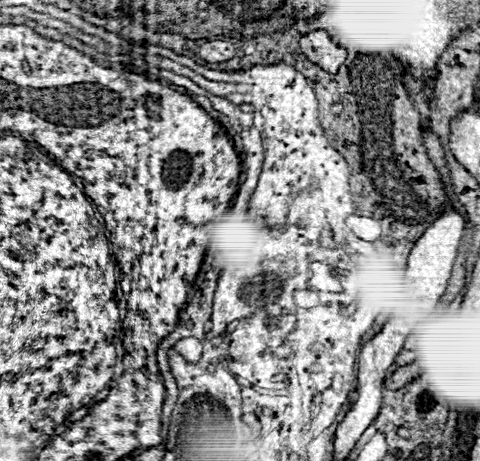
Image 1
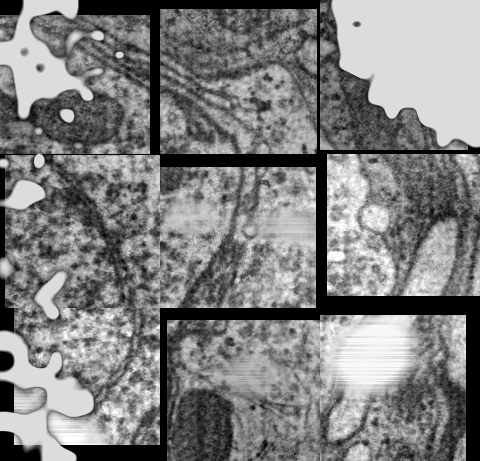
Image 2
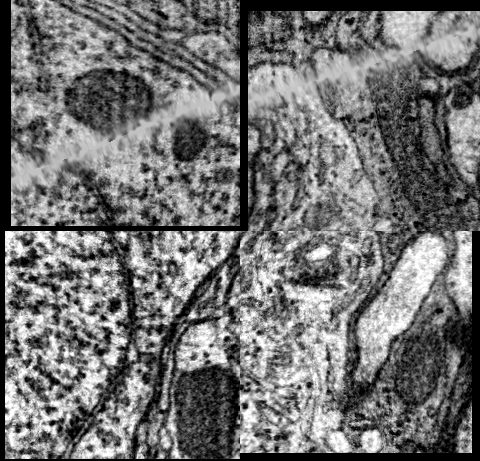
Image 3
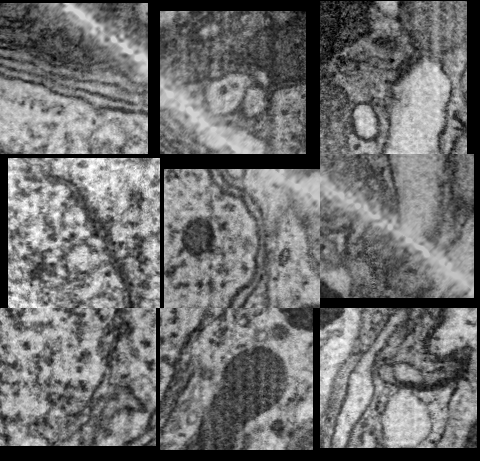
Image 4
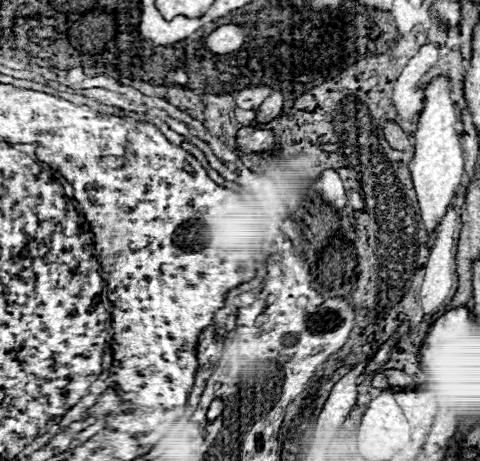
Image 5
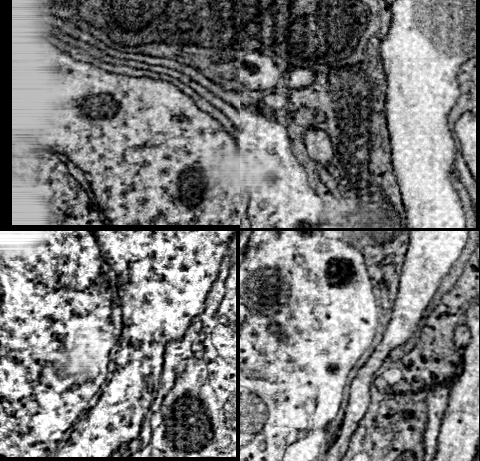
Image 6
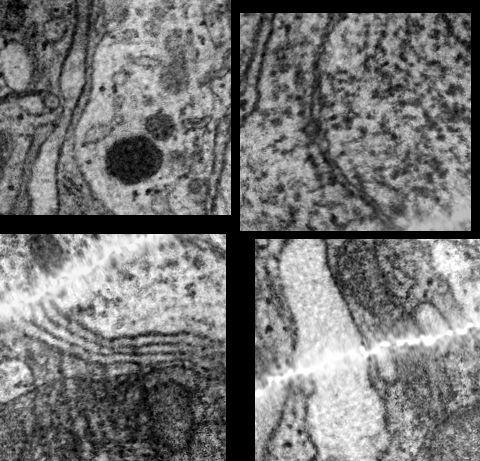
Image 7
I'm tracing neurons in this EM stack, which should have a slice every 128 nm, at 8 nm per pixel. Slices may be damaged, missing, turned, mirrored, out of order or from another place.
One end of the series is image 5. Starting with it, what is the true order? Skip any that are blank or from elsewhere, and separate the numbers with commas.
5, 4, 7, 6, 1, 2, 3

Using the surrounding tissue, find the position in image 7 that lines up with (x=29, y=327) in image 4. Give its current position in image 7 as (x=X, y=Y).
(x=408, y=88)

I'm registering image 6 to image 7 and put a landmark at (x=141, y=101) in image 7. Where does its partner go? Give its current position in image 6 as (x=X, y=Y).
(x=292, y=363)

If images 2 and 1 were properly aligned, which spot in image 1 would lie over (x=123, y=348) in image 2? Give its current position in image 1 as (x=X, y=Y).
(x=106, y=368)

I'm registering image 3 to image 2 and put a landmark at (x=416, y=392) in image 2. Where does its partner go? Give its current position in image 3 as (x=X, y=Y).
(x=419, y=375)

